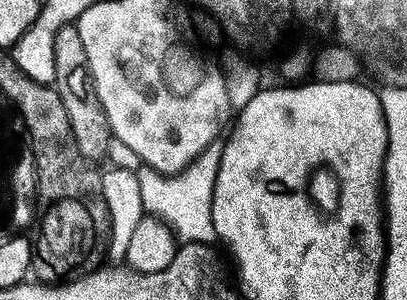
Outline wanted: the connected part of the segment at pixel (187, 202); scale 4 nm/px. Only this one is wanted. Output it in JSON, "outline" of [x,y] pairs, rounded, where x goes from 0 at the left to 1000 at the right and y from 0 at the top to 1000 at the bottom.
{"outline":[[[533,457],[511,480],[482,530],[447,573],[425,587],[398,587],[376,560],[337,563],[349,687],[364,717],[386,723],[425,773],[432,797],[467,813],[523,813],[533,800],[523,737],[523,650],[528,593],[538,580],[538,540],[548,527],[553,467]]]}

